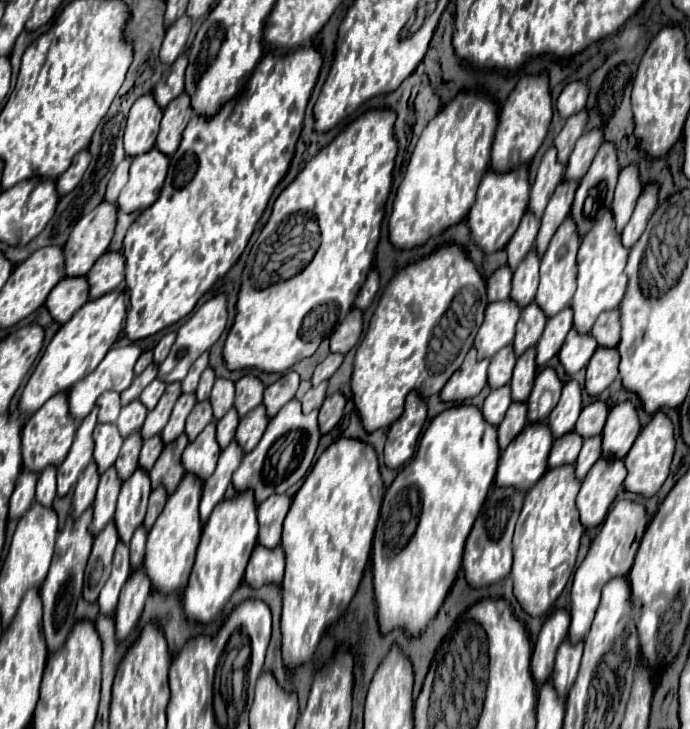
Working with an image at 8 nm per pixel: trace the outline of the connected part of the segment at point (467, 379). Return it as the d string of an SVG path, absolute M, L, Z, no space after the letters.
M472 347L472 351L468 351L460 371L456 371L456 375L452 375L452 379L446 383L444 391L440 393L442 401L462 403L466 399L476 397L486 385L486 369L488 369L488 363L478 361L476 349Z

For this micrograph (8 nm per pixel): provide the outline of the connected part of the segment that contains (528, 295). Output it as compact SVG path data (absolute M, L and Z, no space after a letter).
M530 251L528 257L524 259L524 263L520 263L520 267L516 269L516 273L512 277L510 299L520 309L530 305L536 297L536 289L538 289L538 281L540 281L538 267L540 267L540 257L536 255L536 251Z

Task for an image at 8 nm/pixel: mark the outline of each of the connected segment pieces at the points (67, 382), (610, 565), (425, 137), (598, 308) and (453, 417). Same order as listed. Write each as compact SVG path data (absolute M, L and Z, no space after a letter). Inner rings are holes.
M112 291L100 299L88 301L82 309L78 309L74 317L68 323L64 323L60 331L54 335L40 363L30 375L20 395L20 403L18 403L20 413L22 415L36 413L52 395L60 391L70 391L74 383L78 383L88 373L92 373L120 337L120 331L126 321L126 311L128 311L128 303L126 303L126 293L122 291Z
M616 501L612 505L598 537L592 541L586 559L582 561L582 565L578 567L578 571L574 575L572 593L570 593L572 595L572 605L570 605L572 623L570 623L570 633L568 633L568 637L574 645L578 641L584 641L584 637L590 631L594 613L600 603L602 587L612 577L626 577L628 571L632 569L634 555L638 551L638 543L640 543L640 537L642 537L646 525L648 525L648 517L646 517L646 509L642 505L636 505L634 501Z
M484 93L456 95L424 129L410 157L406 175L394 199L394 211L388 223L390 243L396 249L414 249L432 235L460 223L474 199L478 185L490 165L492 139L498 125L498 111Z
M608 211L608 215L604 215L604 219L600 219L600 223L596 223L596 227L592 227L592 231L582 239L582 245L578 249L578 289L570 307L574 311L574 329L580 335L590 333L600 313L618 309L628 285L628 277L624 273L626 259L628 249L624 249L624 245L620 243L620 235L616 235L614 231L612 213Z
M452 407L430 421L420 439L418 453L398 473L384 497L384 501L398 499L402 487L408 487L402 483L414 483L410 487L416 487L422 499L420 527L410 543L394 557L386 557L384 539L380 535L374 537L374 599L382 635L392 629L404 629L408 635L418 637L438 615L462 567L464 543L492 487L498 457L496 429L484 423L478 407Z

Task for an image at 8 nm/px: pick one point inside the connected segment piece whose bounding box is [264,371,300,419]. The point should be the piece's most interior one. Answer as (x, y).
(278, 394)

